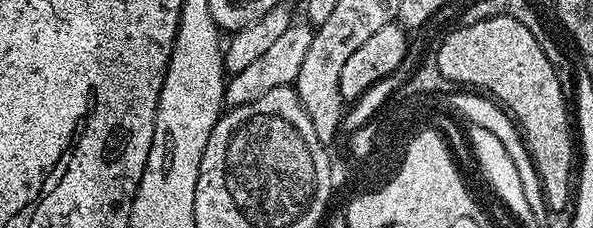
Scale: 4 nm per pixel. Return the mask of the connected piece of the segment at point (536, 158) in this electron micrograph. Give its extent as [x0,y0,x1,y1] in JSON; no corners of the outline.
[436,16,575,207]

